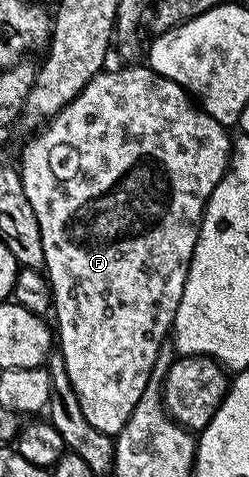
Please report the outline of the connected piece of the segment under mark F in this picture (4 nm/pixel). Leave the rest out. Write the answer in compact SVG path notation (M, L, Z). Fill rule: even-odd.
M134 63L129 67L122 68L126 69L114 69L111 73L109 73L109 71L97 73L88 83L88 87L84 87L84 91L80 91L80 95L76 95L76 99L72 99L72 103L68 103L68 107L64 107L56 116L49 118L46 124L41 126L41 128L31 136L35 137L23 147L22 165L20 164L22 182L24 183L24 195L28 195L28 203L32 203L32 211L36 211L36 223L40 223L40 239L44 243L44 259L46 260L44 272L50 283L52 313L53 316L58 316L56 341L60 346L60 352L64 359L64 367L68 371L68 379L76 391L76 399L80 399L80 411L84 411L84 419L88 419L88 423L92 423L92 427L96 427L96 431L104 431L111 435L117 435L124 427L124 423L128 423L128 419L132 415L136 403L140 403L140 395L144 395L144 391L148 387L148 379L152 375L156 359L160 355L162 348L167 344L168 338L171 336L174 327L176 307L180 307L180 299L184 295L184 283L188 279L188 267L192 259L192 251L196 247L196 239L198 238L198 232L202 226L202 212L206 210L206 200L212 195L216 183L220 183L220 179L226 174L226 170L230 168L230 154L232 152L232 137L231 134L226 134L229 133L227 126L221 125L216 119L212 119L212 115L205 113L204 110L196 104L194 98L172 79L160 75L156 70L142 63Z

